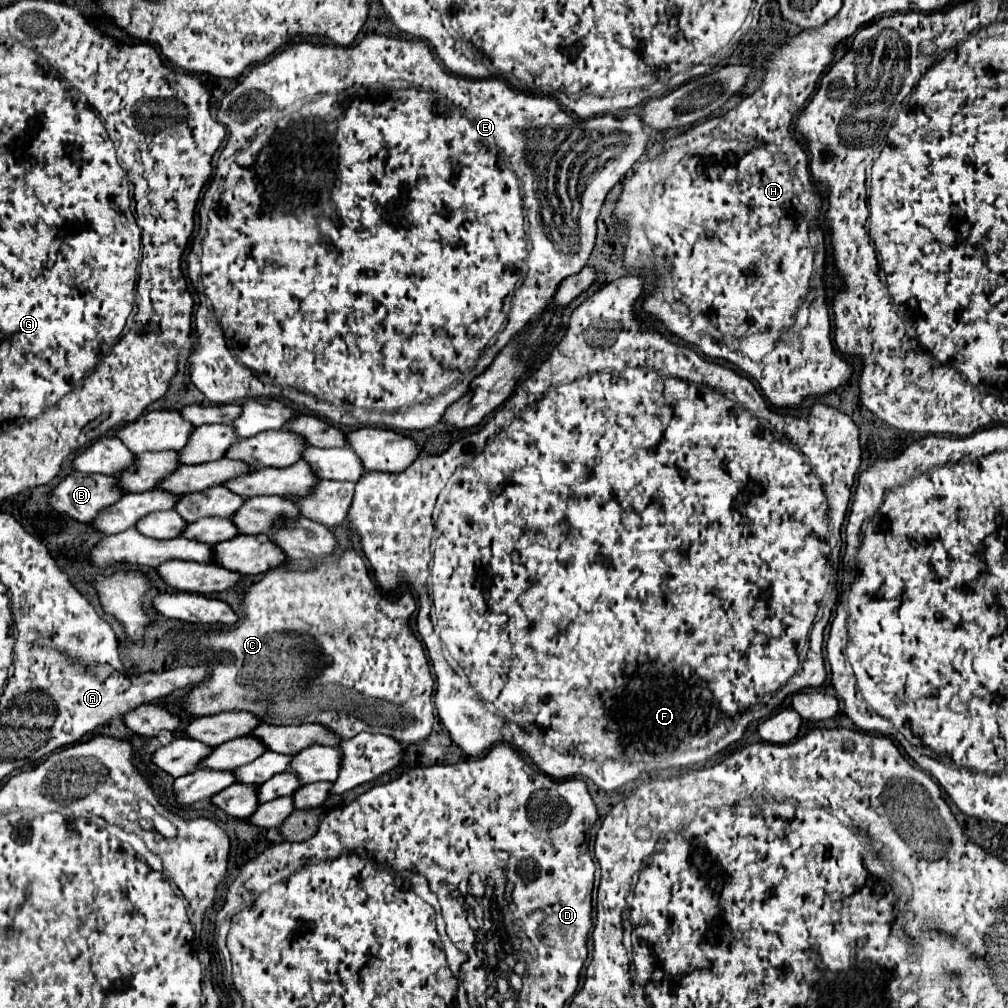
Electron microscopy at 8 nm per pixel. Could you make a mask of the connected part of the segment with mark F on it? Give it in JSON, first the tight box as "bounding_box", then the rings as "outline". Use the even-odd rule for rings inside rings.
{"bounding_box":[349,276,861,792],"outline":[[[625,276],[619,278],[607,286],[603,286],[599,292],[589,296],[583,304],[579,304],[569,318],[567,330],[563,338],[553,346],[553,350],[529,372],[529,376],[515,388],[513,396],[509,396],[503,406],[495,412],[493,418],[487,420],[487,424],[479,432],[471,432],[461,436],[447,452],[441,456],[425,456],[417,458],[409,468],[403,472],[365,472],[357,484],[355,484],[355,498],[349,510],[349,520],[355,526],[363,552],[367,560],[371,562],[375,570],[375,578],[383,590],[391,590],[397,586],[405,586],[405,582],[417,592],[419,596],[419,634],[421,640],[425,642],[433,672],[437,676],[437,692],[435,692],[435,708],[437,714],[443,722],[443,726],[449,730],[451,738],[461,746],[463,752],[469,756],[481,756],[483,752],[491,750],[495,744],[511,744],[515,746],[521,754],[529,756],[539,770],[543,770],[547,776],[563,780],[563,778],[589,778],[597,784],[597,788],[609,792],[615,790],[623,784],[633,782],[641,772],[655,770],[655,768],[669,768],[669,766],[687,766],[687,762],[701,762],[717,754],[719,750],[727,748],[729,744],[737,742],[745,728],[755,722],[763,720],[773,710],[787,698],[791,692],[803,690],[803,688],[819,688],[825,682],[825,664],[823,664],[823,630],[827,626],[829,614],[821,612],[823,598],[829,594],[829,584],[833,578],[833,570],[839,562],[839,550],[841,550],[841,524],[849,506],[849,496],[851,496],[851,486],[855,472],[861,464],[861,446],[859,446],[859,430],[855,422],[829,406],[815,404],[811,414],[805,418],[789,416],[779,410],[773,410],[759,390],[753,386],[753,382],[745,376],[739,376],[731,368],[713,364],[701,356],[697,356],[687,344],[681,342],[671,342],[665,336],[661,336],[655,330],[645,330],[639,326],[635,320],[633,312],[633,302],[643,292],[643,280],[639,276]]]}

